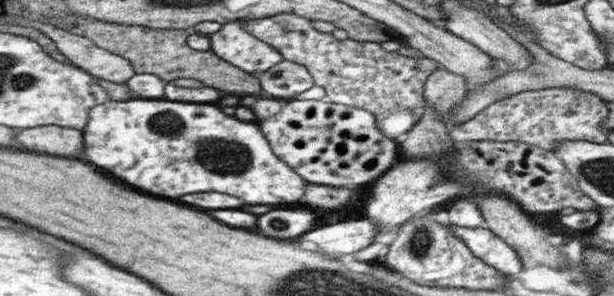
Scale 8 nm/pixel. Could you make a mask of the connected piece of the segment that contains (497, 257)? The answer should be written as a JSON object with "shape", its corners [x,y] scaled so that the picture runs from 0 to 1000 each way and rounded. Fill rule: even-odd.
{"shape":[[[736,760],[736,787],[748,797],[783,882],[803,899],[822,932],[842,926],[852,905],[845,858],[796,774],[765,774]]]}

